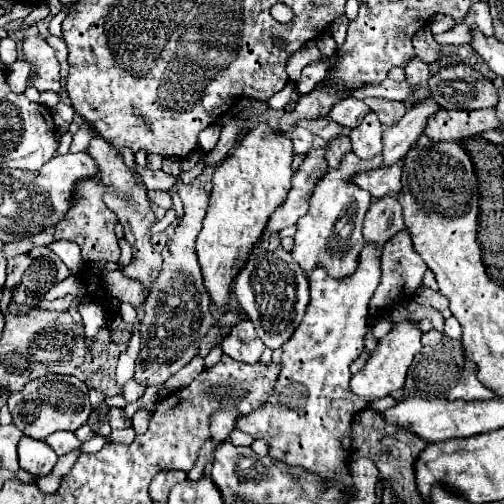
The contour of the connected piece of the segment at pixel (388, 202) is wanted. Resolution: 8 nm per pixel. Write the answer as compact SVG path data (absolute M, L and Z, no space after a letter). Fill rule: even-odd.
M386 195L370 205L364 217L362 235L366 243L374 243L378 249L382 249L402 229L404 229L404 221L402 221L400 203L396 203L396 199Z

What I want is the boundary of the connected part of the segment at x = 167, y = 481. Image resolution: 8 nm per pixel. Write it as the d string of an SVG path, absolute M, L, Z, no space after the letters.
M162 471L160 475L156 475L152 479L152 483L150 483L150 497L152 497L152 501L166 503L170 489L176 483L180 483L180 481L186 481L186 473L184 471Z

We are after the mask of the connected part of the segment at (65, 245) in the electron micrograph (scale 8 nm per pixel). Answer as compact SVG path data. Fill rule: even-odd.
M59 240L50 243L47 246L50 251L57 255L62 263L64 263L74 275L78 275L82 271L82 257L80 257L80 247L76 243L67 240Z

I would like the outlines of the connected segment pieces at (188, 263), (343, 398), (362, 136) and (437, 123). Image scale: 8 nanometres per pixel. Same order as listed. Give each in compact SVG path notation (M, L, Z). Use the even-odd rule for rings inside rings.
M182 185L178 189L180 199L184 203L184 217L178 223L174 235L168 239L162 249L162 271L150 289L150 295L144 303L144 319L140 325L140 355L136 361L134 381L144 385L162 385L172 373L180 371L188 365L198 351L200 341L214 327L214 317L210 313L210 299L204 291L202 271L196 259L196 235L200 233L206 207L208 207L208 191L198 185Z
M364 247L360 253L360 267L356 273L348 279L334 281L324 275L324 269L318 269L310 277L310 303L306 309L306 315L296 329L296 333L282 345L282 369L278 373L276 387L264 407L244 415L236 429L252 435L254 439L264 439L270 447L268 455L276 461L282 461L286 465L298 465L306 471L312 471L316 475L338 479L342 485L350 485L350 471L348 471L348 459L350 459L350 431L352 431L352 419L358 411L366 409L366 399L356 397L350 391L350 365L358 359L358 355L364 349L364 335L366 335L366 321L368 321L368 303L378 287L380 281L380 257L376 247Z
M368 113L364 121L352 129L350 133L352 139L352 151L358 155L358 159L368 161L374 159L382 151L382 125L374 113Z
M442 109L428 119L424 135L432 141L462 141L482 131L498 129L498 125L500 123L496 119L494 109L480 109L480 111Z

